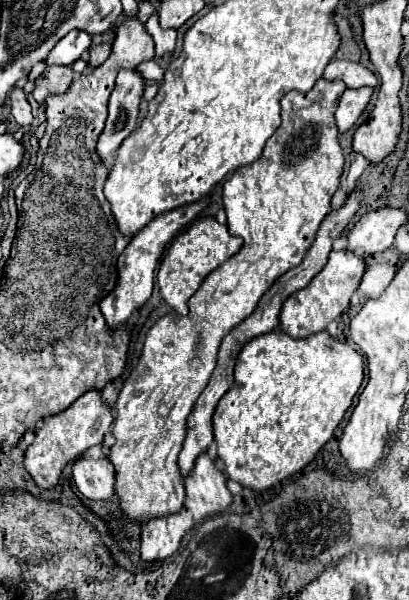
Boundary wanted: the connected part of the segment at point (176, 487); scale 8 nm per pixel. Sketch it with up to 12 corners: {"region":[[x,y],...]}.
{"region":[[346,85],[284,95],[224,183],[242,249],[146,335],[116,399],[116,495],[180,511],[220,341],[304,259],[344,171]]}

